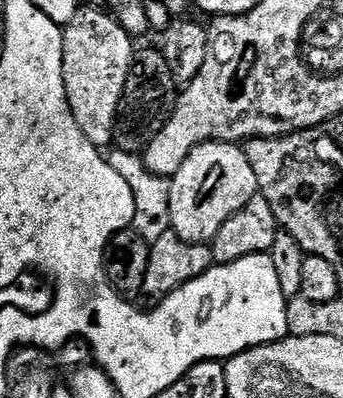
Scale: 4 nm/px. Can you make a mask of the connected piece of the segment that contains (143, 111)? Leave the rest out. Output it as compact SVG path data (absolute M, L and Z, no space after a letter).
M136 49L131 74L127 77L125 92L121 96L119 116L115 123L114 145L120 150L132 152L146 150L153 136L157 136L157 132L161 132L161 128L165 128L165 124L171 119L176 101L177 83L171 75L162 49Z

